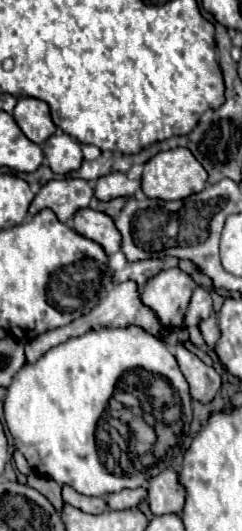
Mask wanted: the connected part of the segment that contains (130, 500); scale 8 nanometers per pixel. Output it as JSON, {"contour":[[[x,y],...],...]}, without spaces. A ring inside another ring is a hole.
{"contour":[[[134,488],[134,490],[120,490],[118,494],[108,494],[106,502],[110,510],[126,510],[136,508],[142,500],[146,500],[146,488]]]}

